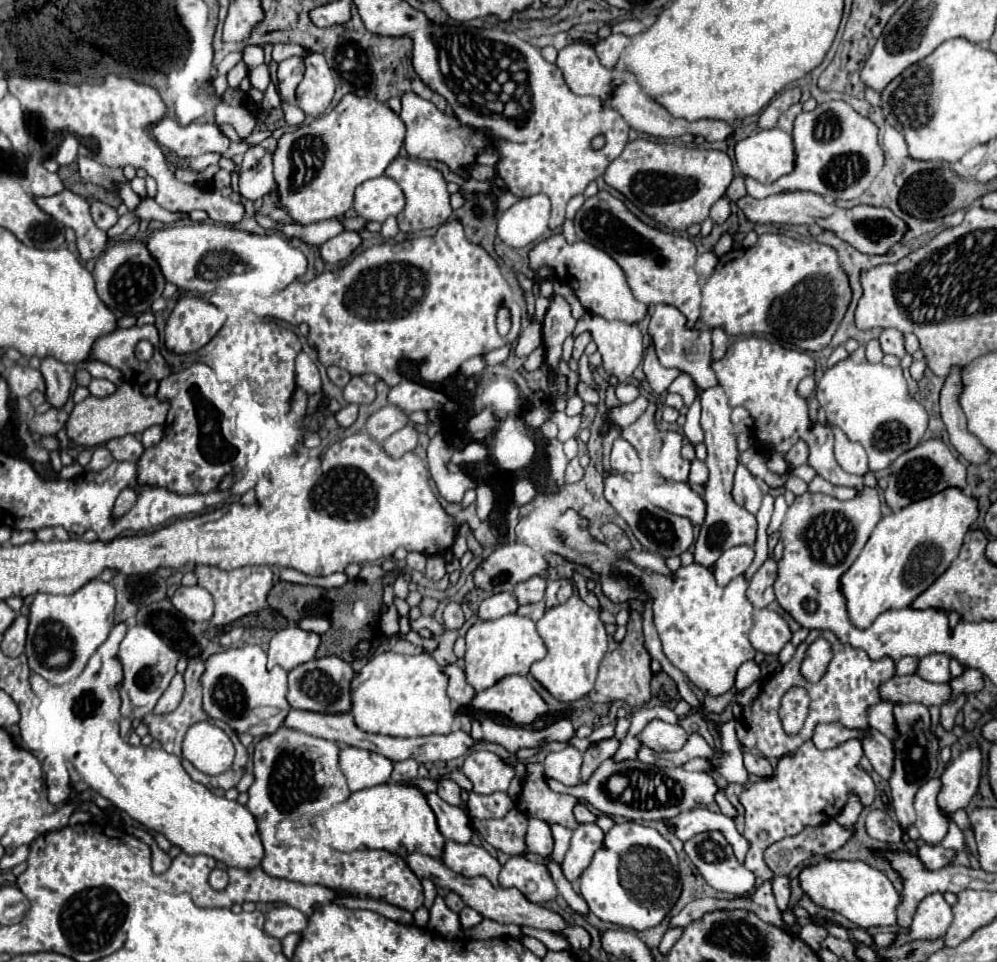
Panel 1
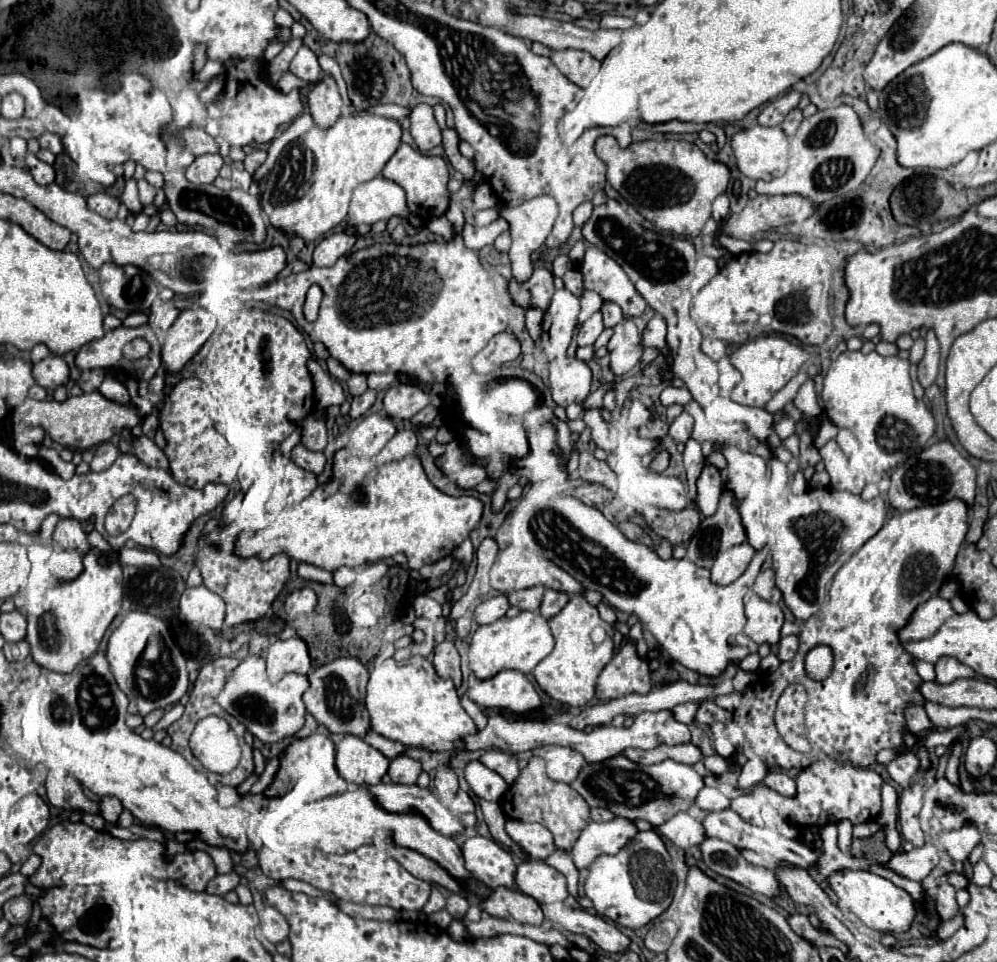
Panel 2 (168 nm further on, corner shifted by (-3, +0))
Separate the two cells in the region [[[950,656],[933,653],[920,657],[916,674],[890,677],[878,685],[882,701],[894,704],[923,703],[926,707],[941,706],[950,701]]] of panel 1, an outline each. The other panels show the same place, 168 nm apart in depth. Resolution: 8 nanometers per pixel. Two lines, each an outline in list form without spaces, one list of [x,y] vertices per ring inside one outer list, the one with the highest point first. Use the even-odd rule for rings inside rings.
[[[933,653],[925,657],[920,657],[916,674],[925,681],[933,683],[948,683],[951,679],[950,656],[944,653]]]
[[[917,674],[890,677],[878,685],[878,696],[882,701],[894,704],[923,703],[926,707],[941,706],[950,701],[948,683],[933,683],[921,679]]]

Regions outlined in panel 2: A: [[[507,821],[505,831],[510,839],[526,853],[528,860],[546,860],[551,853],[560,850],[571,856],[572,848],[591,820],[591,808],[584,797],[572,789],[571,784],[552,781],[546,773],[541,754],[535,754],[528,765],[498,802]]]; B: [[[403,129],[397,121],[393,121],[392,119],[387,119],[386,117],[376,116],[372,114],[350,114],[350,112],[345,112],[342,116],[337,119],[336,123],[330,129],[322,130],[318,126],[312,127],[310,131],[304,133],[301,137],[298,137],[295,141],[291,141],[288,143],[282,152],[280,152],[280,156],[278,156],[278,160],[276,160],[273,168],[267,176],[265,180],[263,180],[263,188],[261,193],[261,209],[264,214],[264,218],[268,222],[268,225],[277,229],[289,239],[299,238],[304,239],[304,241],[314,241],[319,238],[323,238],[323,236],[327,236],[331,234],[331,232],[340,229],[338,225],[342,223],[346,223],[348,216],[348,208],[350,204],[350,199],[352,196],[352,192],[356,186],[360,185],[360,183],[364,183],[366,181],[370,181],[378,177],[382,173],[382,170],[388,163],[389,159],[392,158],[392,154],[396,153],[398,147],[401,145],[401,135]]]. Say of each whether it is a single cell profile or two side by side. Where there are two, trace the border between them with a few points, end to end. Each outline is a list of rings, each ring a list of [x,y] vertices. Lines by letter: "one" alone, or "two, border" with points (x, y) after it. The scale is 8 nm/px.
A: two, border (507, 819), (514, 818), (517, 820), (539, 822), (551, 834), (553, 845), (557, 849)
B: one

